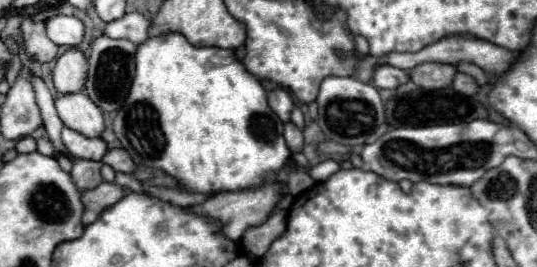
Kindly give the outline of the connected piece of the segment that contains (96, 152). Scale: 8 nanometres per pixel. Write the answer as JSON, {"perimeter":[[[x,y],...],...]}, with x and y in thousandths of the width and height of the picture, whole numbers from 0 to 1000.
{"perimeter":[[[117,476],[117,498],[114,498],[114,521],[117,521],[117,543],[125,551],[125,573],[140,596],[158,596],[158,603],[188,603],[188,588],[196,581],[199,566],[199,543],[192,521],[166,521],[166,513],[155,513],[151,498],[128,483],[128,476]]]}

